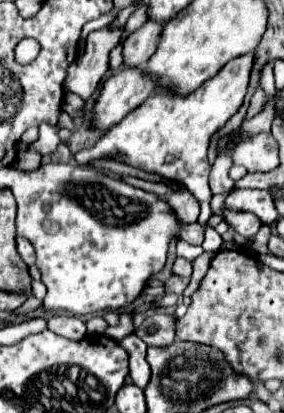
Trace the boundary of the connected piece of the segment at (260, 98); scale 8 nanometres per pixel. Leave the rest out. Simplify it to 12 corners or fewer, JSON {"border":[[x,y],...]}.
{"border":[[262,89],[254,93],[246,119],[260,113],[268,101]]}

